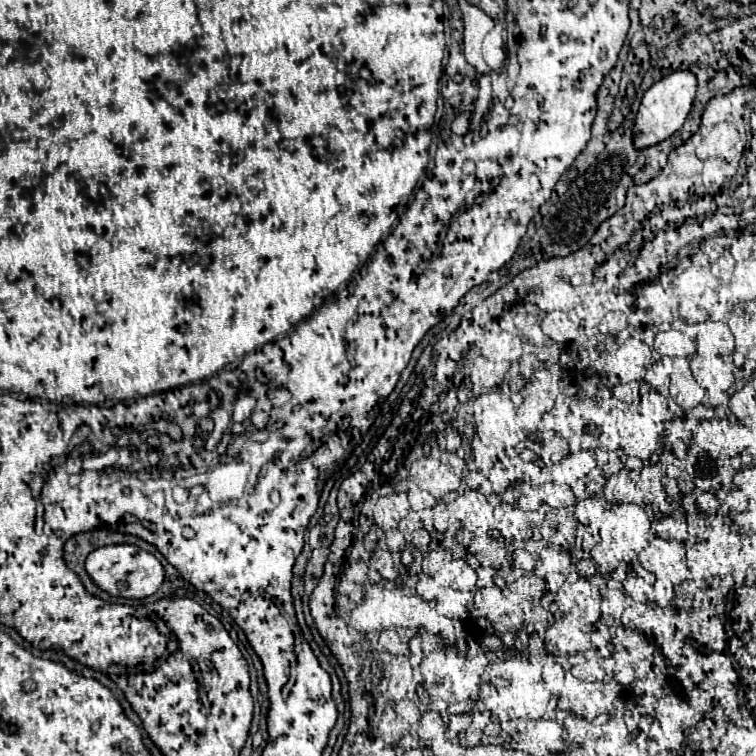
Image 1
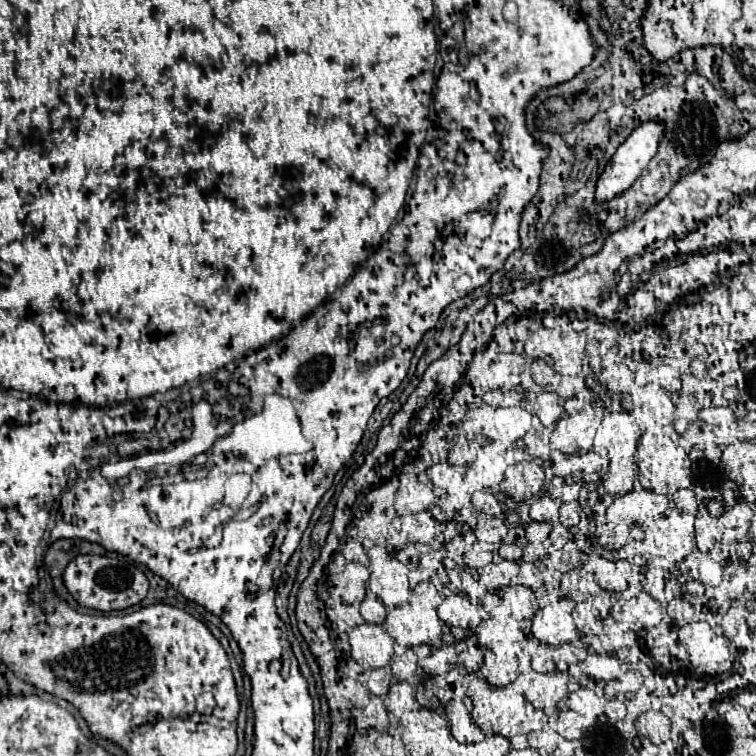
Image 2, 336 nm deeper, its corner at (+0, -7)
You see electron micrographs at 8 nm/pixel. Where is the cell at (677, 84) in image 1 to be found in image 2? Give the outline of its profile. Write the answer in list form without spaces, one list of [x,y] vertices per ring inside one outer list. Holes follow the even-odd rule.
[[[648,120],[644,124],[640,124],[626,140],[624,144],[618,146],[618,150],[614,152],[614,156],[610,158],[610,162],[606,164],[602,176],[598,178],[596,184],[596,200],[598,202],[606,202],[612,200],[614,196],[622,194],[626,188],[630,188],[634,184],[634,180],[642,174],[642,170],[648,166],[648,162],[652,160],[652,156],[658,152],[658,144],[662,142],[664,136],[664,128],[662,128],[662,120]]]

